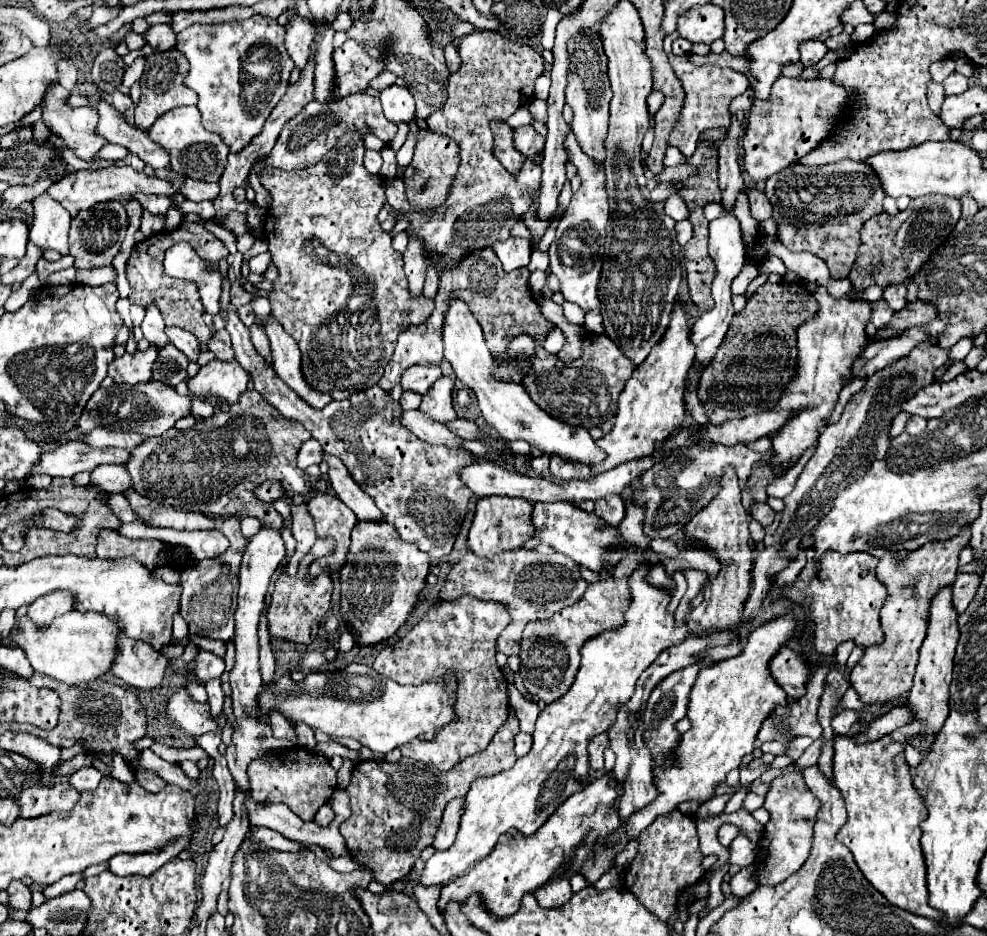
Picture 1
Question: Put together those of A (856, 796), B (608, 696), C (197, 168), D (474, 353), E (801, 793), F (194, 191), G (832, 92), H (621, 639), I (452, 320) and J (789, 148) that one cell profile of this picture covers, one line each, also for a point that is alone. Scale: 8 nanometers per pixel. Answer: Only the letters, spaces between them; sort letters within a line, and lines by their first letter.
A
B H
C
D I
E
F
G J

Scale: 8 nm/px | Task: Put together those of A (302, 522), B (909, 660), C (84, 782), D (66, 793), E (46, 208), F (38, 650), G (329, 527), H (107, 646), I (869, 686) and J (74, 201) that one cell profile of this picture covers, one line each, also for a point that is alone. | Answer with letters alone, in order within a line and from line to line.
A
B I
C
D
E
F H
G
J

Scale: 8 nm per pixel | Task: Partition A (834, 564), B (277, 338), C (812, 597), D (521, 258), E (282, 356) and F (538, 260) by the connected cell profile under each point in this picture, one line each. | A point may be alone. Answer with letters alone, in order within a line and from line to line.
A C
B E
D
F

